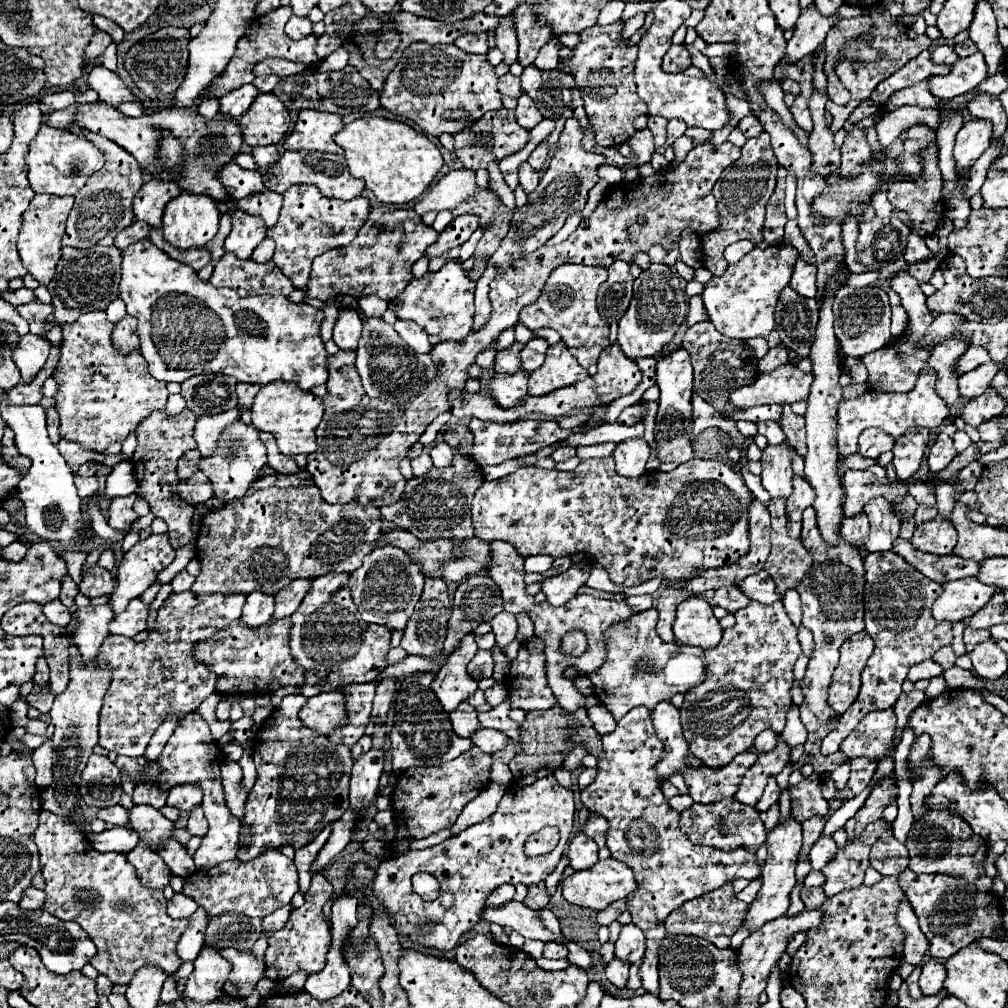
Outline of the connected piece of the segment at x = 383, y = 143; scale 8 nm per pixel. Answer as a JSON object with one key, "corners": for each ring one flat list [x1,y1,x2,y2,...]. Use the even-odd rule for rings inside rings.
{"corners":[[355,119,335,135,335,143,345,149,349,173,353,177,361,177,365,187,373,191,381,203,403,205,419,199,443,167,443,155,435,143,413,127,391,119]]}

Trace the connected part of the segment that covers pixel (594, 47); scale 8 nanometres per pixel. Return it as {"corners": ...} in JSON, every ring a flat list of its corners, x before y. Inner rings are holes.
{"corners":[[623,21,599,27,593,25,589,31,583,31,579,37,579,45,573,49,571,59,563,59,559,67,569,71,585,101,585,111,589,115,589,121,595,127,597,143,603,147,619,147,633,135,635,127,633,121,639,115,647,113,645,103,639,99,635,91,633,81,633,61,637,55,637,47,623,47,619,41,619,33,623,29]]}

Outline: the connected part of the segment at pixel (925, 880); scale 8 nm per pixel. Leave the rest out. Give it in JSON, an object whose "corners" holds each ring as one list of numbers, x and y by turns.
{"corners":[[909,869,899,873,899,883,901,889,907,893,909,903,913,905,915,915,919,917,919,925,921,931,925,933,925,937,929,939,929,953,935,959,949,959,951,955,955,955,961,947,967,947,969,943,973,943,979,937,993,937,995,927,1001,927,1001,901,999,897,995,897,993,893,977,893,975,887,971,883,967,883,965,879,959,877,951,877,951,875,917,875]]}

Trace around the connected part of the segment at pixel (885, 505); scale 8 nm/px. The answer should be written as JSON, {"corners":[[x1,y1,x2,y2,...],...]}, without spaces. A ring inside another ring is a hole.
{"corners":[[873,499,865,505,865,513,869,517,871,529,865,539,867,551,889,551,893,547,895,537,899,535,901,519,893,513,893,507,887,499]]}

